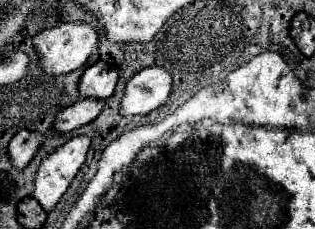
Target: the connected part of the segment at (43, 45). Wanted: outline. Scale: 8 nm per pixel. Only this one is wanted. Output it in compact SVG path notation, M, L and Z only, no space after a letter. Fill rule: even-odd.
M85 22L57 24L37 34L33 44L47 74L67 74L85 66L89 56L97 50L99 32Z

